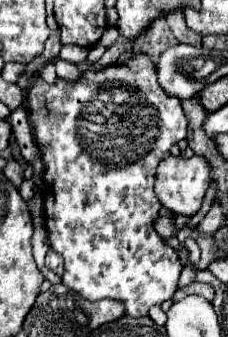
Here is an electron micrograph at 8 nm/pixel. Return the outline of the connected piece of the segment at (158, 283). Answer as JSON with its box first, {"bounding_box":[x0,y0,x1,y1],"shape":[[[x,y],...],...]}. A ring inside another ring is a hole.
{"bounding_box":[25,54,187,318],"shape":[[[133,54],[125,64],[115,64],[115,66],[103,66],[103,68],[93,68],[89,66],[79,80],[65,80],[65,78],[57,78],[53,84],[47,84],[39,74],[33,76],[31,86],[25,92],[25,104],[29,110],[29,118],[31,118],[31,126],[33,126],[33,134],[35,134],[35,142],[41,150],[43,162],[45,162],[45,228],[47,228],[47,238],[49,238],[49,246],[63,256],[65,260],[65,274],[63,274],[63,284],[71,290],[75,290],[77,294],[81,294],[87,300],[101,300],[101,298],[111,298],[111,300],[119,300],[125,304],[125,314],[133,316],[133,318],[141,318],[149,314],[151,306],[161,306],[165,300],[171,300],[173,294],[179,288],[179,274],[183,270],[179,258],[177,258],[177,250],[167,246],[165,240],[157,234],[155,230],[155,220],[159,218],[159,210],[163,208],[159,204],[159,198],[155,196],[153,184],[155,184],[155,170],[159,166],[161,160],[169,158],[169,150],[171,146],[175,146],[179,140],[187,138],[187,118],[185,112],[179,104],[179,100],[175,96],[167,96],[167,92],[161,88],[159,80],[157,80],[157,66],[151,60],[151,56],[147,54]]]}

